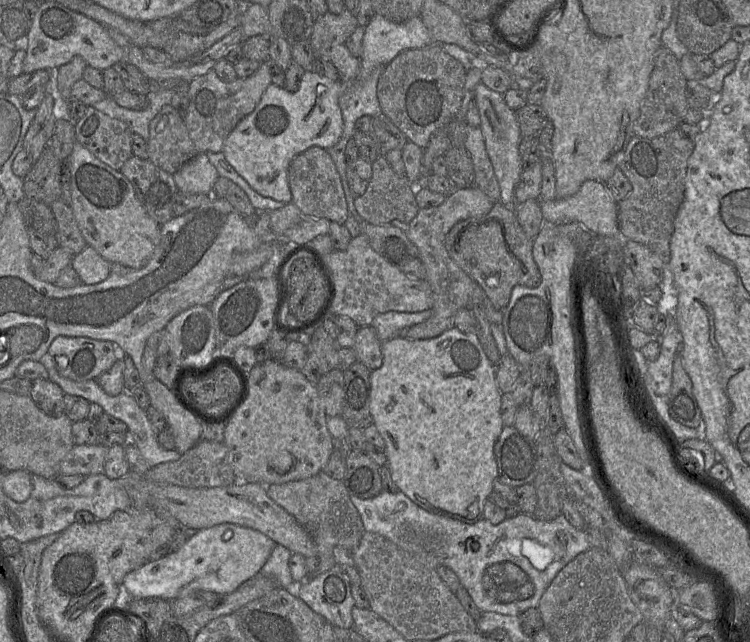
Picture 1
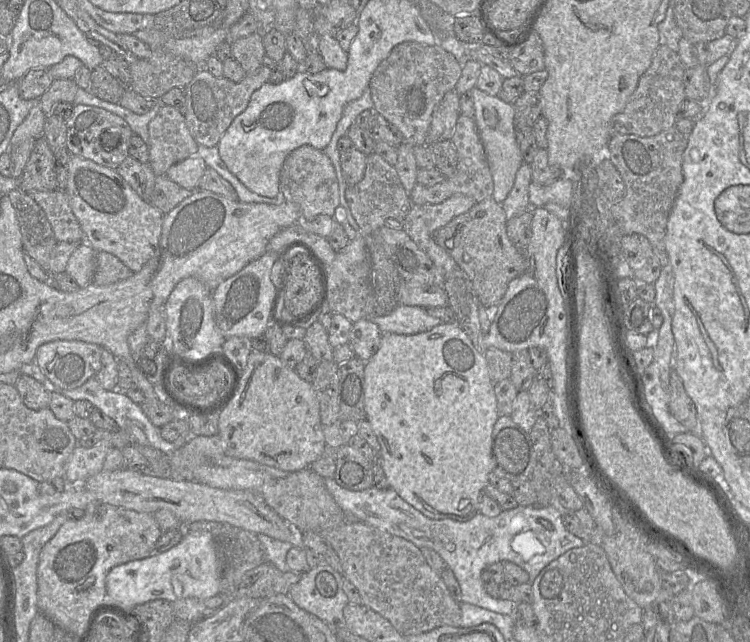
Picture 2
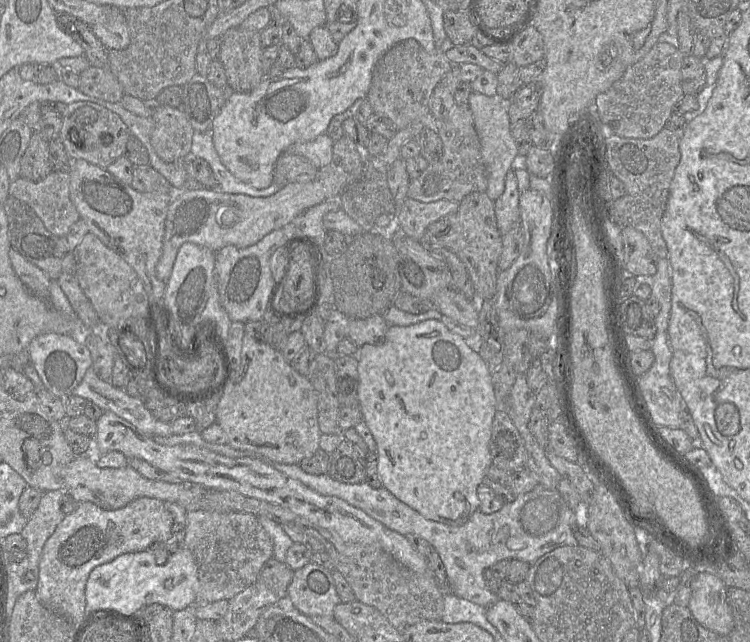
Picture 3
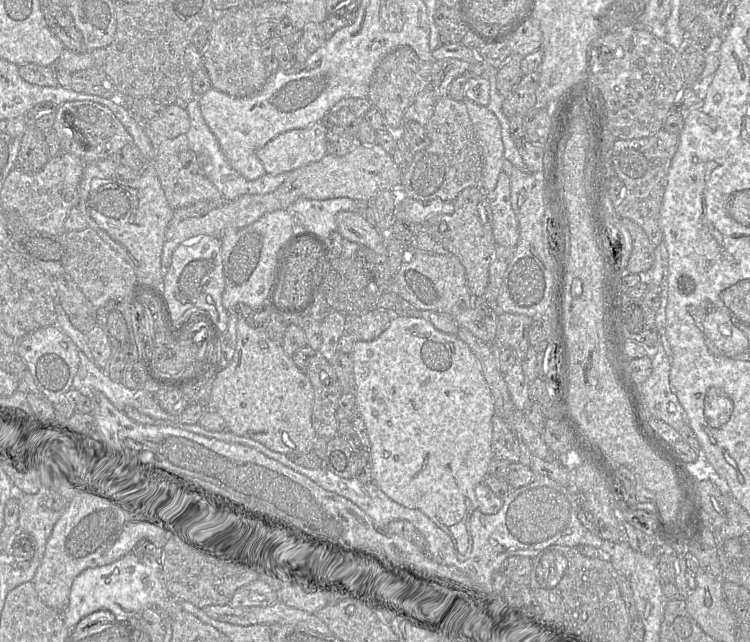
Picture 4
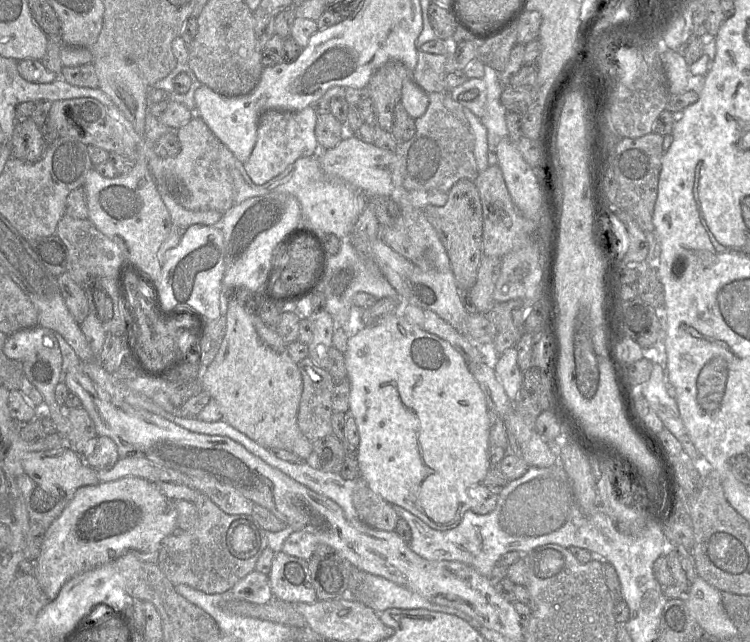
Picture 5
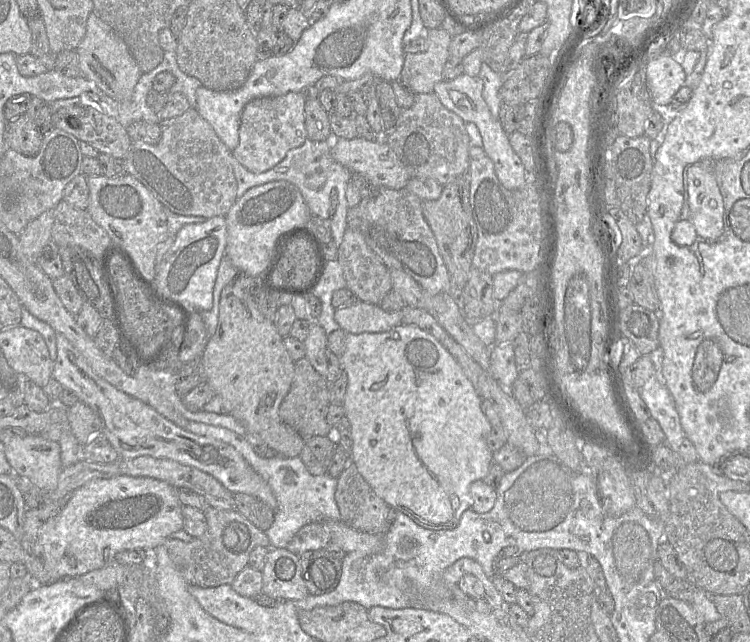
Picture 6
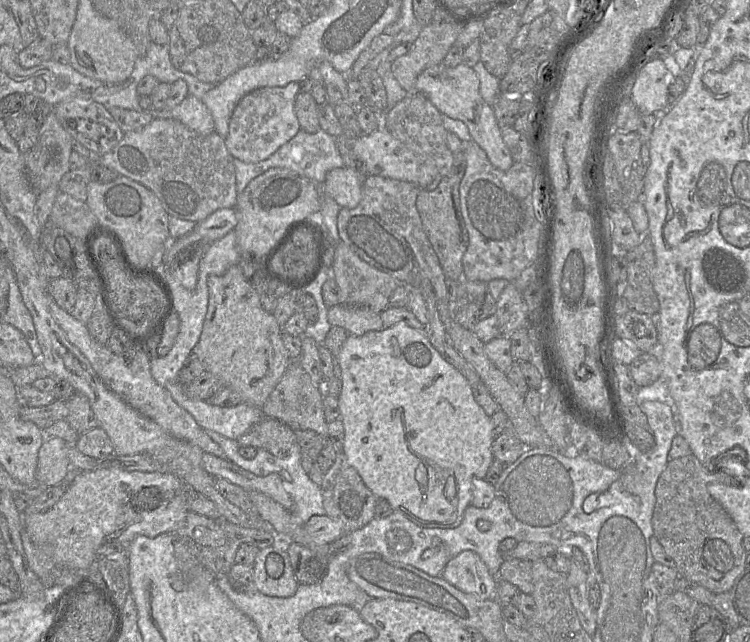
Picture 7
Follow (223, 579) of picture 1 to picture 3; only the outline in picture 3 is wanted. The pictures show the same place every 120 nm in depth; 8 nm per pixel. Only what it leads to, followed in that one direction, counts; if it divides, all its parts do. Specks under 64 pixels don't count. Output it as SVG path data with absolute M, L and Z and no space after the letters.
M155 545L147 550L126 553L111 562L96 566L89 574L85 586L85 613L98 608L112 608L123 614L139 614L151 604L161 604L173 611L196 605L198 573L192 553L181 547L169 553L163 564L157 564Z

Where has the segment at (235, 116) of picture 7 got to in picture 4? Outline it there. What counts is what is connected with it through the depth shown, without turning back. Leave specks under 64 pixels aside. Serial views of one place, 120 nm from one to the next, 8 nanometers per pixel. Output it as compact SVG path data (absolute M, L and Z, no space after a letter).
M316 122L309 127L283 132L257 151L266 174L279 175L321 160L326 154L326 126Z

